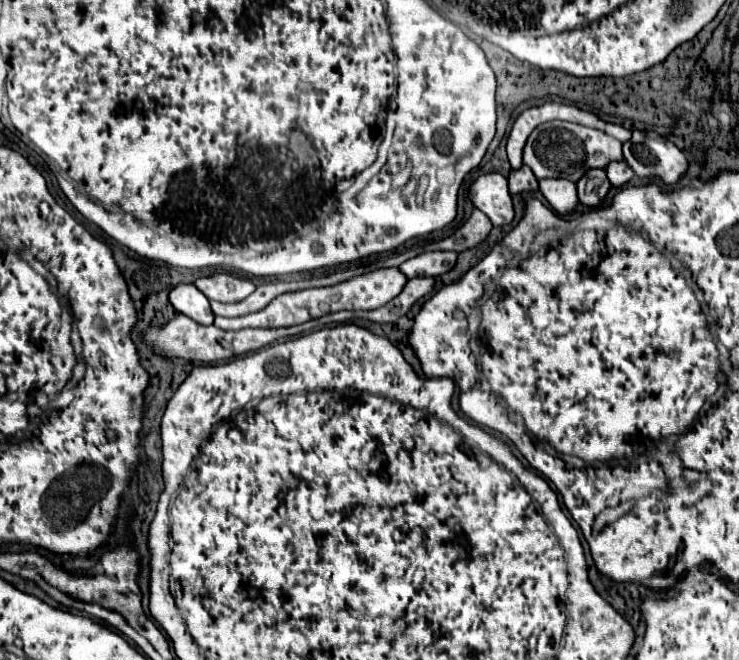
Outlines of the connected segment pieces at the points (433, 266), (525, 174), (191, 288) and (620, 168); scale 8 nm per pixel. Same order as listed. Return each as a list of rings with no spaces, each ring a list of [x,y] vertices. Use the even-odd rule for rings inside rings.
[[[430,251],[422,253],[406,263],[400,265],[400,271],[412,279],[412,277],[438,277],[446,271],[450,271],[456,265],[458,253],[454,251]]]
[[[524,165],[518,171],[512,171],[508,177],[510,183],[510,193],[526,193],[526,191],[538,191],[538,179],[534,177],[534,173]]]
[[[180,283],[170,291],[168,299],[178,313],[194,319],[200,325],[212,325],[214,315],[212,315],[210,303],[204,295],[200,295],[200,289],[196,285]]]
[[[610,163],[606,173],[608,173],[608,179],[610,179],[610,183],[614,187],[622,187],[622,185],[626,185],[634,177],[634,173],[628,169],[626,163]]]

